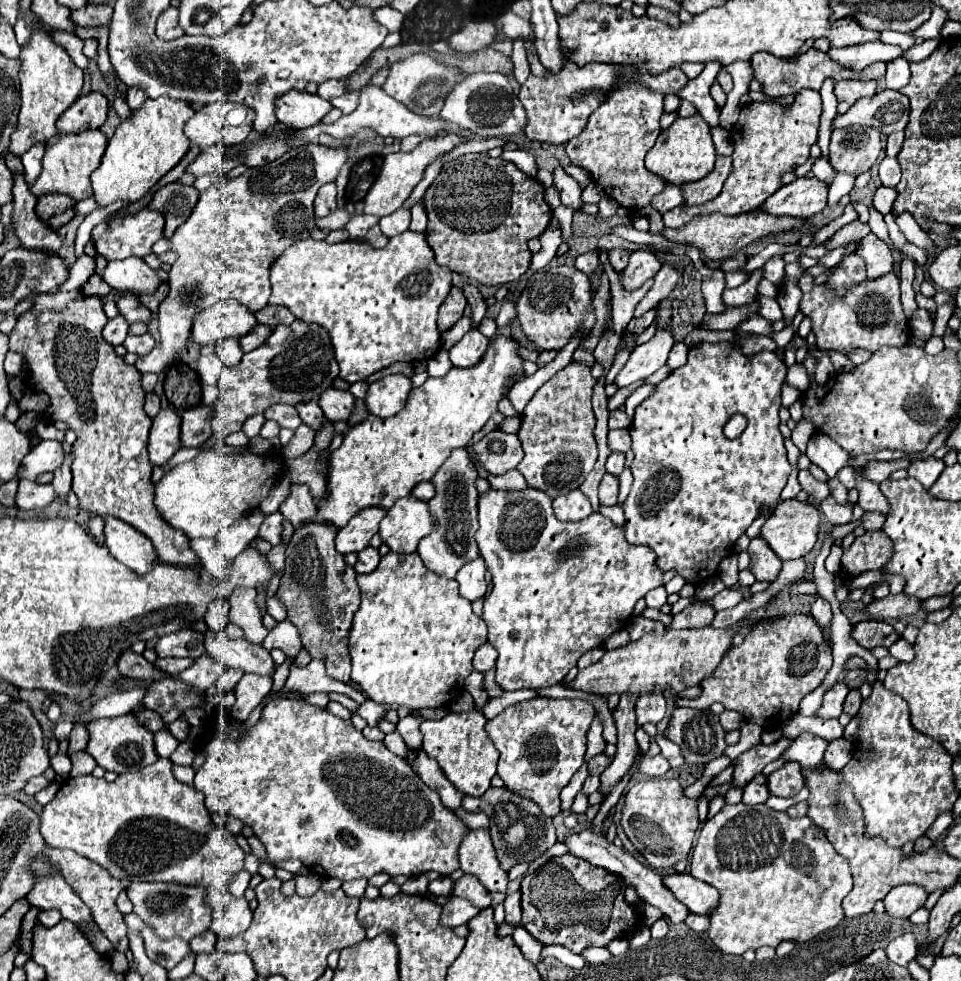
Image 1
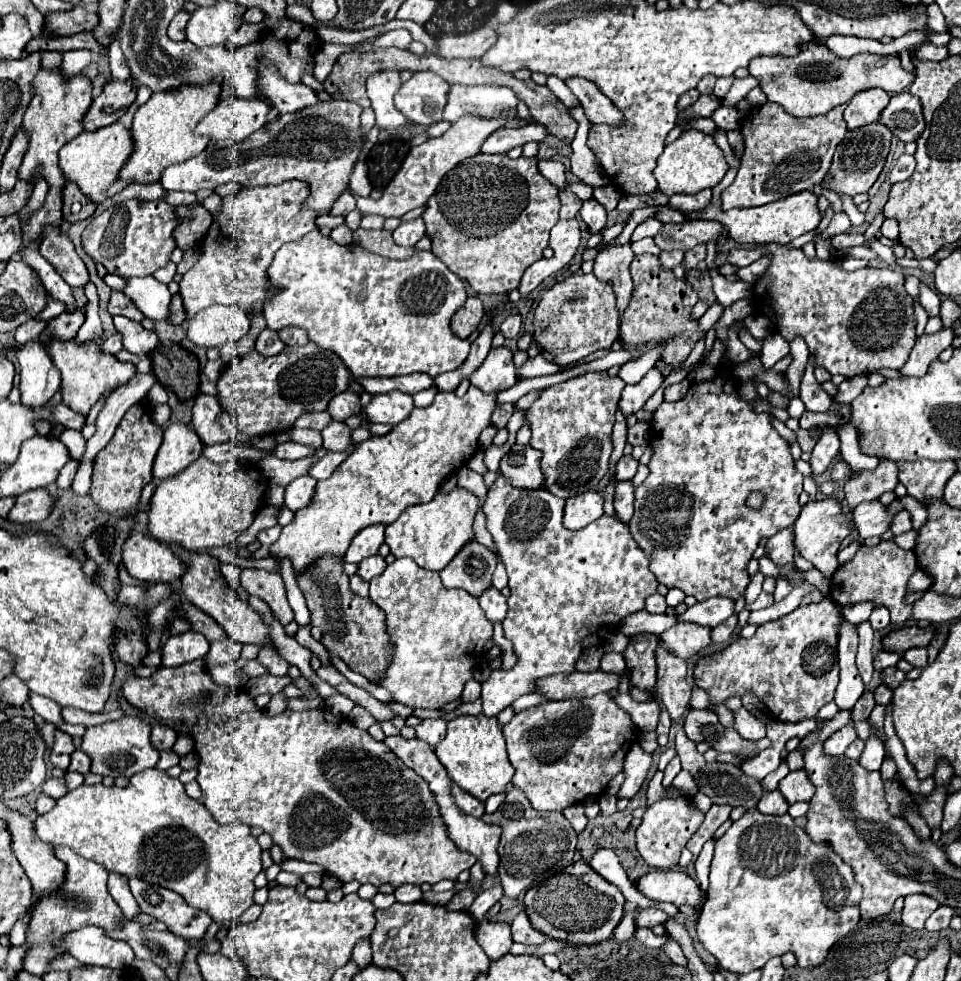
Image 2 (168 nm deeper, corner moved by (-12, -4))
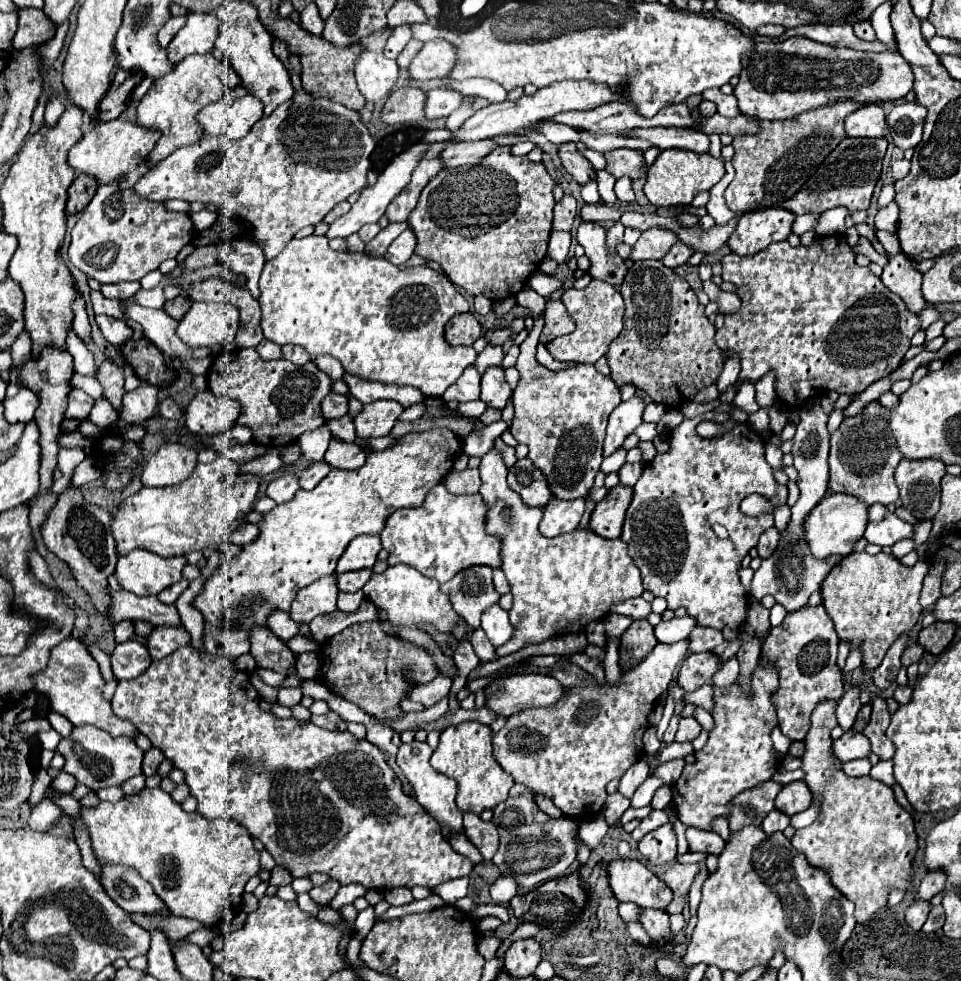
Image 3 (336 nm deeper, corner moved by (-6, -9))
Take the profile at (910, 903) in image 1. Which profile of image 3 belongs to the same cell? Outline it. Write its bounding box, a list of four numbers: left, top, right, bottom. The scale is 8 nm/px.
[905,900,931,932]

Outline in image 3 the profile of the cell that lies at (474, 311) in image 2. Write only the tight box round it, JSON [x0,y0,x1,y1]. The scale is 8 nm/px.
[445,312,481,346]

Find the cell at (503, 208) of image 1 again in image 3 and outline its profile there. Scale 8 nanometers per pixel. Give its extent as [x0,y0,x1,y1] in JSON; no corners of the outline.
[409,146,553,302]

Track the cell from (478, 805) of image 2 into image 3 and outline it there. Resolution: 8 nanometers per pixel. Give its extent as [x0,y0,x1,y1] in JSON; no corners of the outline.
[463,812,499,860]

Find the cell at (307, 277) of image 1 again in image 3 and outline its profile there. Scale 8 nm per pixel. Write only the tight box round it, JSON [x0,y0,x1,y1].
[259,234,477,396]

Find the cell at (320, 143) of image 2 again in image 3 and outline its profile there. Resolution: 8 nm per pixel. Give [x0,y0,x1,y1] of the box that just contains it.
[135,92,373,260]

